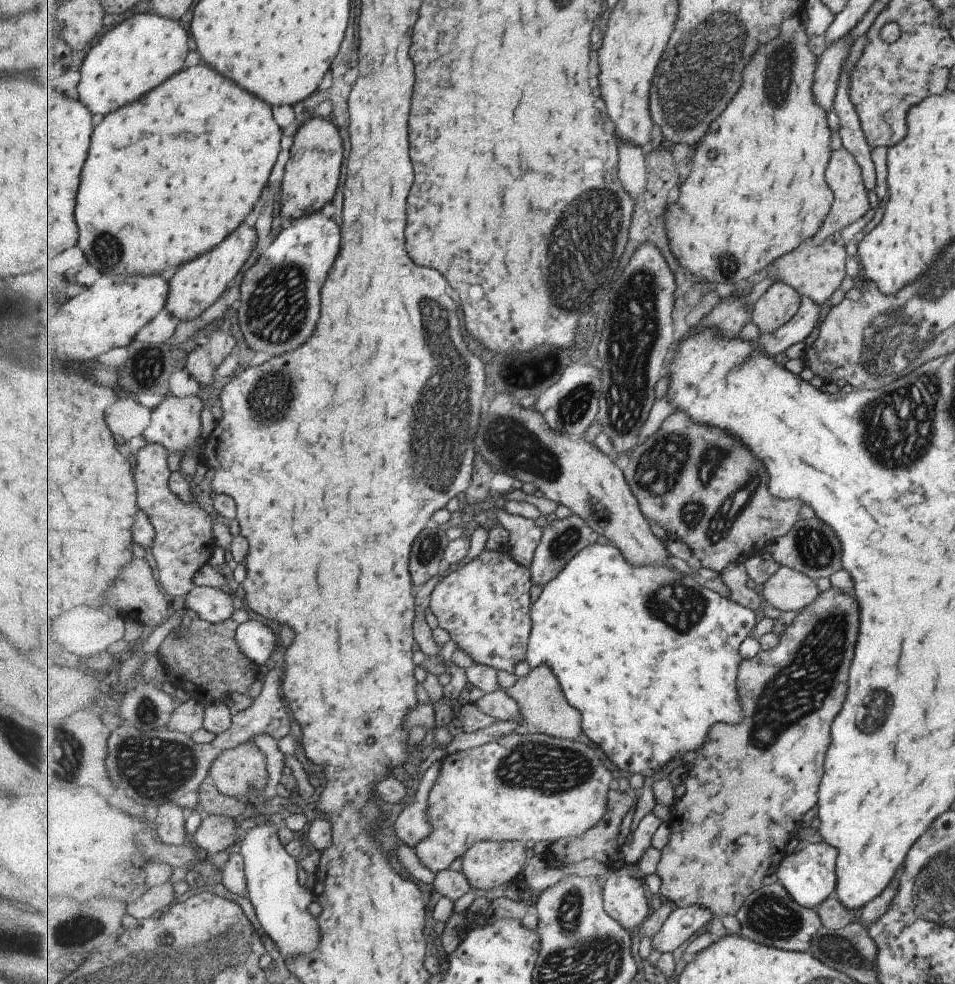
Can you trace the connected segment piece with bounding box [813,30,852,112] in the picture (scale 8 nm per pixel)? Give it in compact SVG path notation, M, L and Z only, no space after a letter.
M850 30L824 50L818 59L817 71L814 72L814 100L822 104L826 112L834 102L838 80L852 47L850 46L852 40L848 38L848 34Z

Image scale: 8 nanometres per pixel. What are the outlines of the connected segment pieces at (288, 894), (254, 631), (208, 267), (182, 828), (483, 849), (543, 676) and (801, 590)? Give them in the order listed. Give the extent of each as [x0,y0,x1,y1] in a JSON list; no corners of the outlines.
[[241,818,320,960],[237,621,278,665],[168,222,260,321],[156,802,188,846],[463,840,531,894],[504,664,585,740],[760,566,820,612]]

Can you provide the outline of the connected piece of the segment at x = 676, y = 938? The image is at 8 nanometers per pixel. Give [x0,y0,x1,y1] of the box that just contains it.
[651,906,715,953]

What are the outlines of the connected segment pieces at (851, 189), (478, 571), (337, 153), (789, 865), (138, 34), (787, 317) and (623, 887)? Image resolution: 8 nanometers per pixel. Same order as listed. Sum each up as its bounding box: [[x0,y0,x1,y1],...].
[[811,148,871,246],[431,550,533,672],[278,116,346,222],[777,843,837,910],[80,14,190,115],[755,282,802,334],[604,866,651,930]]

